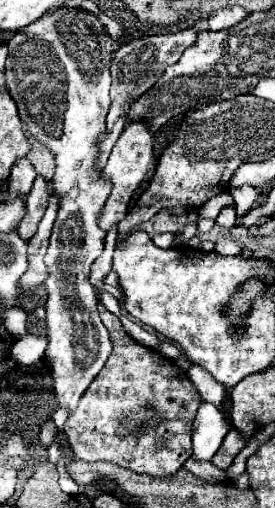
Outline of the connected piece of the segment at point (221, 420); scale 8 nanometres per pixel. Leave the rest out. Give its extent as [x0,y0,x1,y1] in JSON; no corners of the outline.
[194,403,230,461]

